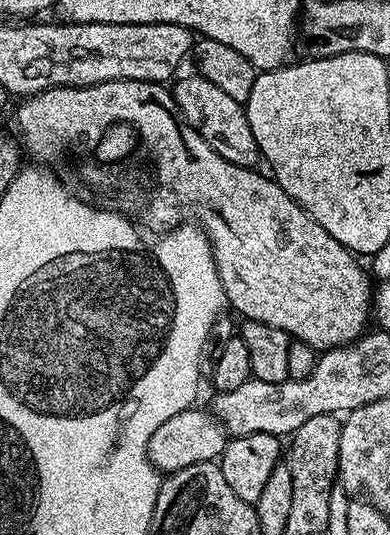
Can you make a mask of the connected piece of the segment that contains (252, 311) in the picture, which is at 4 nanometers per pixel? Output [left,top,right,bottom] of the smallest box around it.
[16,80,374,350]

